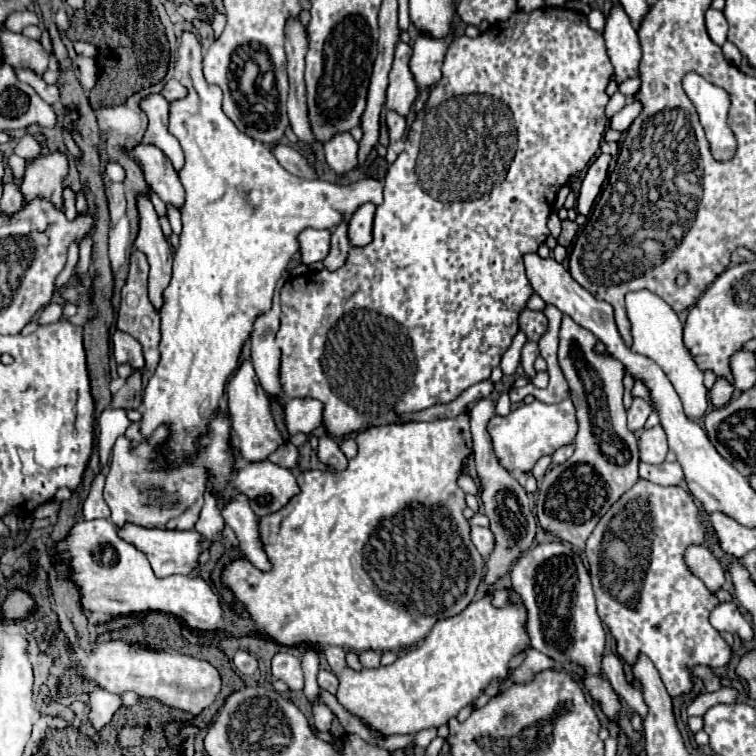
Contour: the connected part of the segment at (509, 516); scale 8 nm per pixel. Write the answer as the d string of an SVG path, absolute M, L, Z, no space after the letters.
M481 399L477 403L471 405L469 409L471 413L471 433L473 433L473 451L475 451L475 465L477 465L477 473L479 479L483 483L483 491L481 491L481 499L483 499L483 511L491 521L491 531L495 533L495 551L485 559L485 583L493 585L497 583L499 577L503 577L505 573L509 573L513 561L531 547L533 537L535 537L535 517L531 513L529 507L529 499L525 489L517 483L517 479L513 479L497 461L495 453L493 453L493 445L491 445L491 437L487 433L487 423L489 419L495 415L495 403L491 399Z

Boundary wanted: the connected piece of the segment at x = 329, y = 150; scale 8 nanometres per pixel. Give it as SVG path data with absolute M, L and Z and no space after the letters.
M351 133L335 135L329 143L323 145L323 151L329 167L337 175L347 175L359 167L359 159L357 159L359 143L351 137Z

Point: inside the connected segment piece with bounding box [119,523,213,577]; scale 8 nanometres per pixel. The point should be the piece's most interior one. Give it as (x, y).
(169, 552)

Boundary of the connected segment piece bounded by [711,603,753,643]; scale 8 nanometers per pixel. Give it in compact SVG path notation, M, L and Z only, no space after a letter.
M721 603L715 611L711 611L711 625L717 631L729 631L733 635L739 635L745 643L753 639L753 629L743 619L735 603Z

